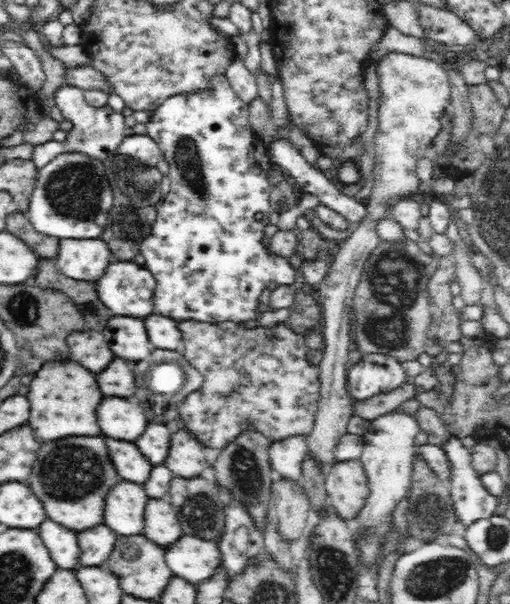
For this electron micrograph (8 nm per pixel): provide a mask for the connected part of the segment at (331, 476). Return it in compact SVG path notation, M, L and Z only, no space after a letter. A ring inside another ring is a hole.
M359 460L338 461L325 475L328 502L341 520L357 518L370 490Z

